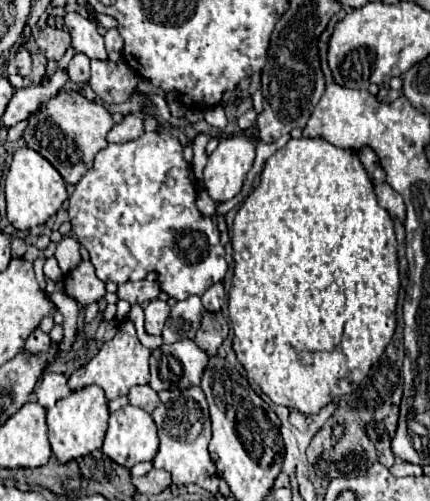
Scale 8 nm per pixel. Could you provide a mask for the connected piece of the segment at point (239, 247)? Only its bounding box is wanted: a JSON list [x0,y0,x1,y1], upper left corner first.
[229,138,400,414]

